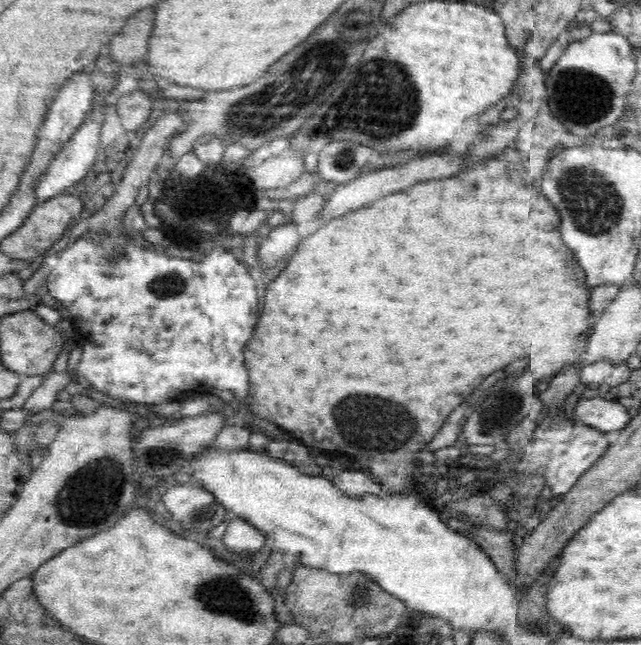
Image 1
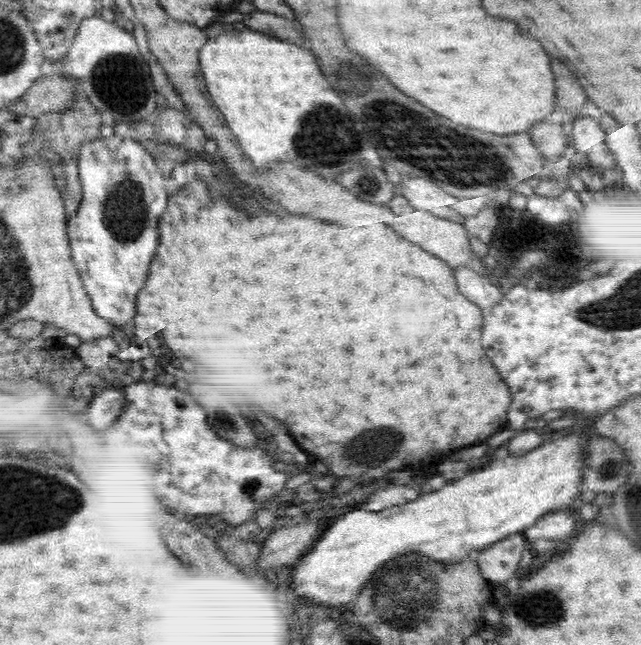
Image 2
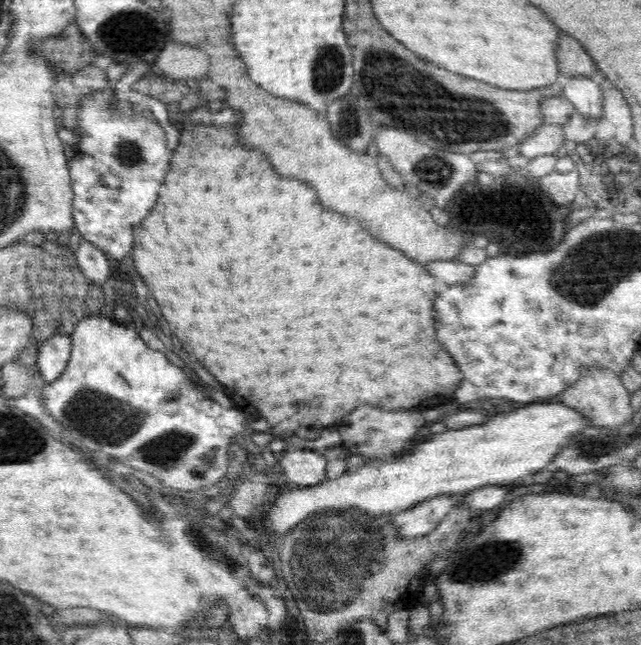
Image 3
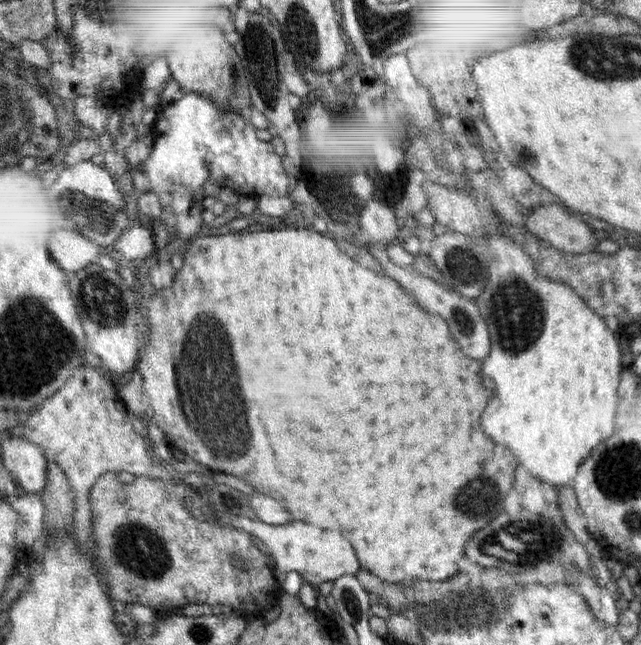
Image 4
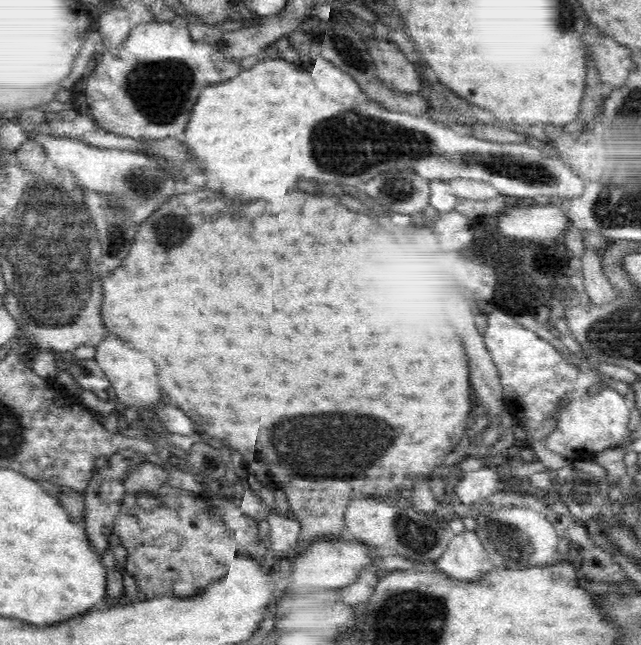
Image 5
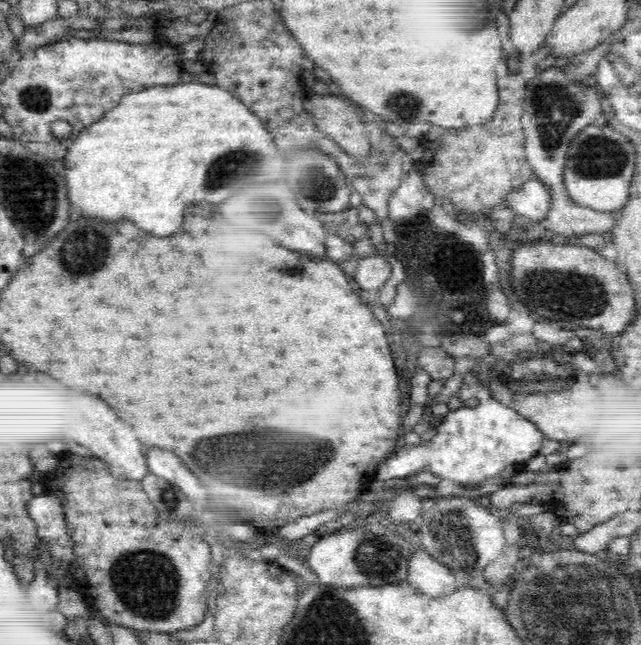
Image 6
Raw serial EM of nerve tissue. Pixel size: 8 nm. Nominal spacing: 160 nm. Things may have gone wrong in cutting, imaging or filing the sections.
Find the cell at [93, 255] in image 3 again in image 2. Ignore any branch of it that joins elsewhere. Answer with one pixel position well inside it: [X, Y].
[102, 355]

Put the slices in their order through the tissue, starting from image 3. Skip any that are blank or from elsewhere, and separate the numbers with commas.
3, 2, 1, 5, 4, 6

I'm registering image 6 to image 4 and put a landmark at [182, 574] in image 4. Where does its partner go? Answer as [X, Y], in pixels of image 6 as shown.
[112, 547]

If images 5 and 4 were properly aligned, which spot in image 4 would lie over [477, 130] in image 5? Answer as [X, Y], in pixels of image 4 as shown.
[495, 163]

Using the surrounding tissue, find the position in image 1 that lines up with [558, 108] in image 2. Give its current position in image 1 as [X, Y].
[136, 60]

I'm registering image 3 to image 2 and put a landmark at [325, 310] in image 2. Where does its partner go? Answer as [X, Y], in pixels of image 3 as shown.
[262, 290]

